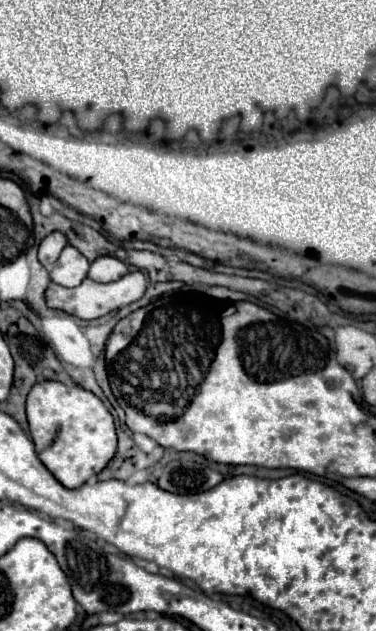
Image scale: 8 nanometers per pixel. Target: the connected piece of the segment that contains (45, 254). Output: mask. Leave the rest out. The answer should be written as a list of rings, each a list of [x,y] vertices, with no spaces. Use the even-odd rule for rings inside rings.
[[[52,232],[52,234],[48,234],[48,236],[40,242],[40,248],[38,248],[38,260],[40,260],[40,264],[42,264],[42,266],[54,264],[66,244],[68,244],[68,242],[66,242],[66,236],[64,236],[62,232]]]

